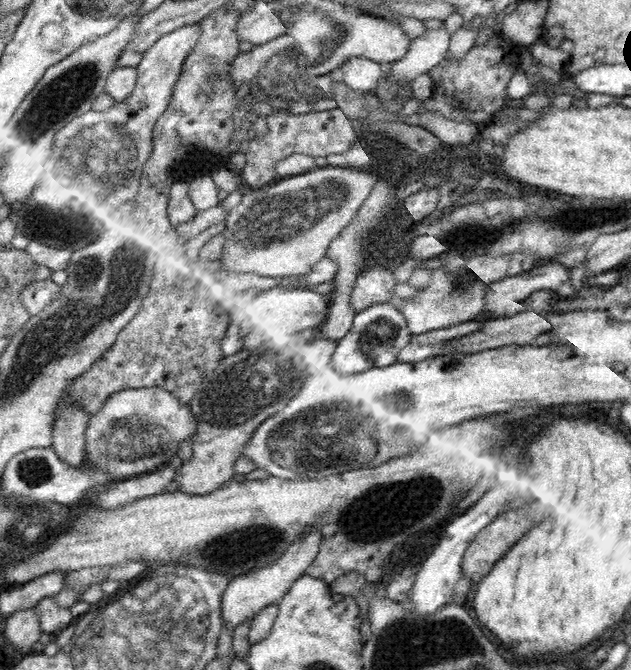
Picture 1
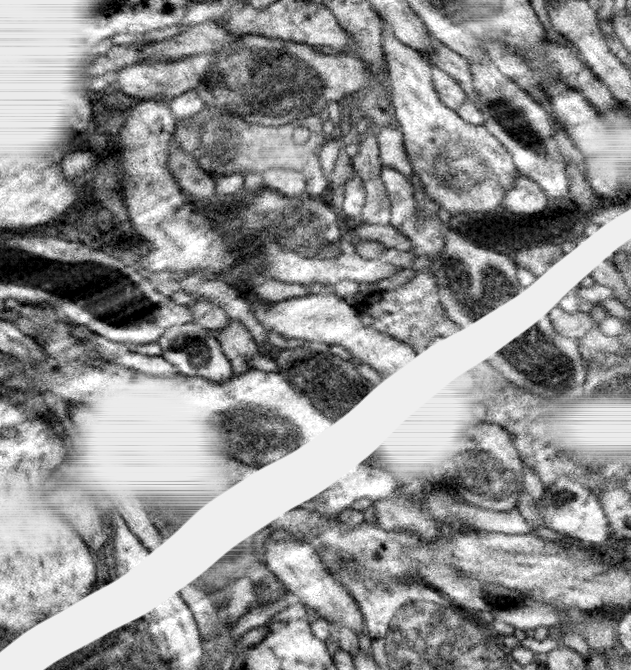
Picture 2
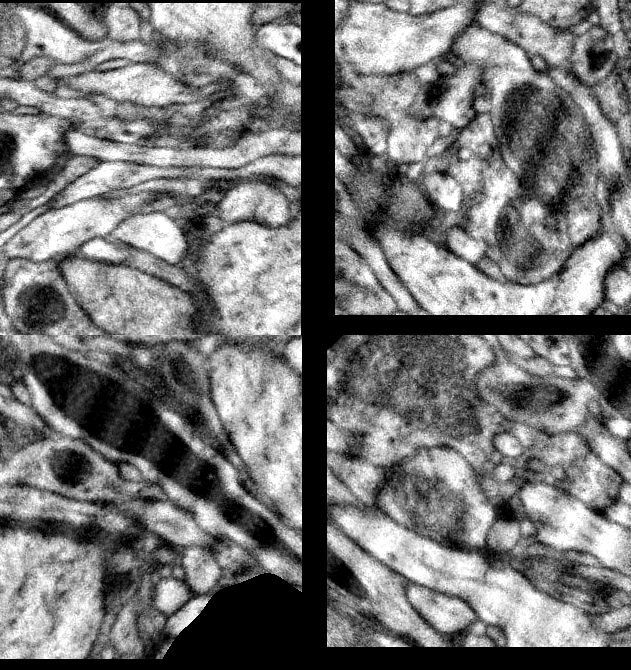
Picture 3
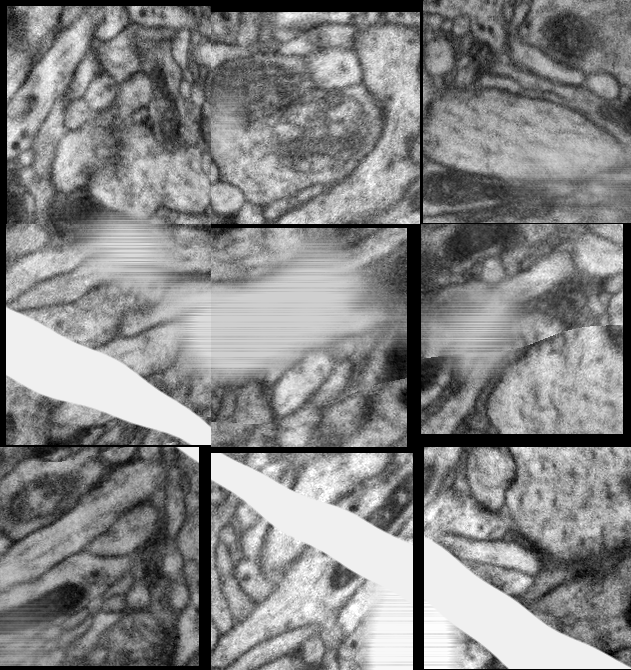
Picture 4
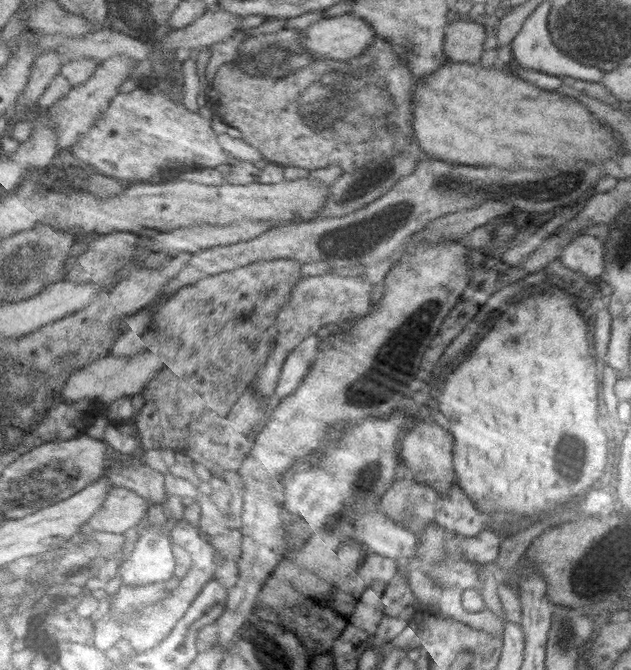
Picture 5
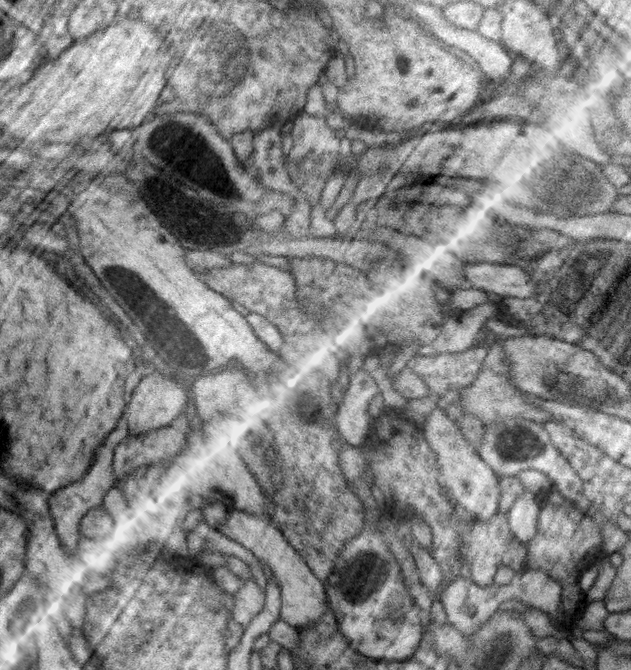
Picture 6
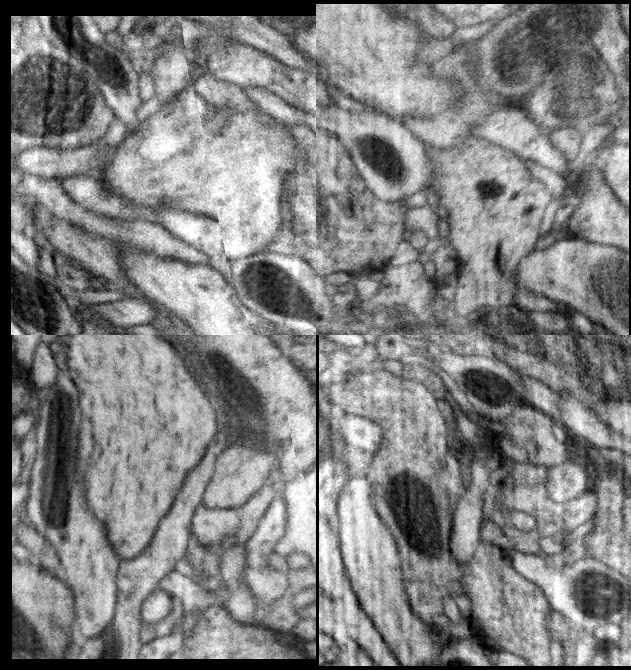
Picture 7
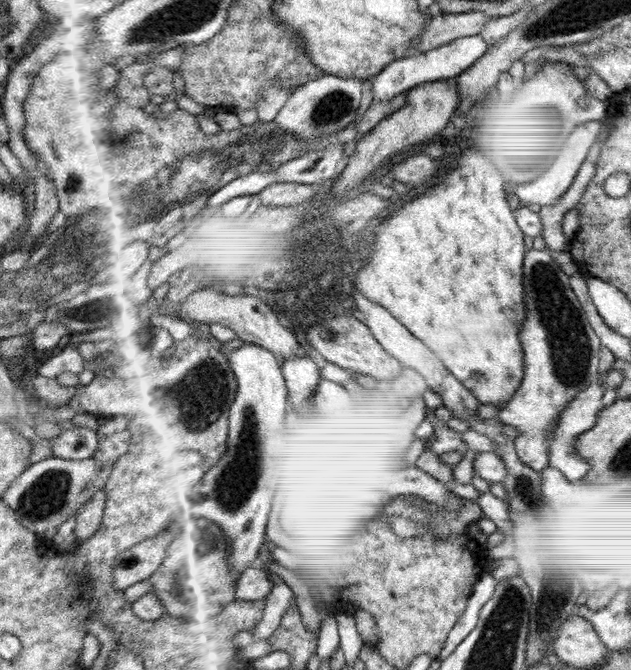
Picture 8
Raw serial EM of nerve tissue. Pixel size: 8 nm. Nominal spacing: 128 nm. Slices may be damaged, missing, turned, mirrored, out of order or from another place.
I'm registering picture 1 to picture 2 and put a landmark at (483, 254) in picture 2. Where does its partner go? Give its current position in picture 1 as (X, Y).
(99, 249)

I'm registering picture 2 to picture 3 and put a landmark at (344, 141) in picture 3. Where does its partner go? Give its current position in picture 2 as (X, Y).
(385, 243)

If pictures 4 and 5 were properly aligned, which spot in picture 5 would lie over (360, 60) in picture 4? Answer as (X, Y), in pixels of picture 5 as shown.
(381, 36)

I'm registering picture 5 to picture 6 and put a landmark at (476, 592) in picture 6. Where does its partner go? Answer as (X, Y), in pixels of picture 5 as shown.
(148, 659)

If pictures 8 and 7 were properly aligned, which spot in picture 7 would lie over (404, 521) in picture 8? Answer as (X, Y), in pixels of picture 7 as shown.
(246, 651)

